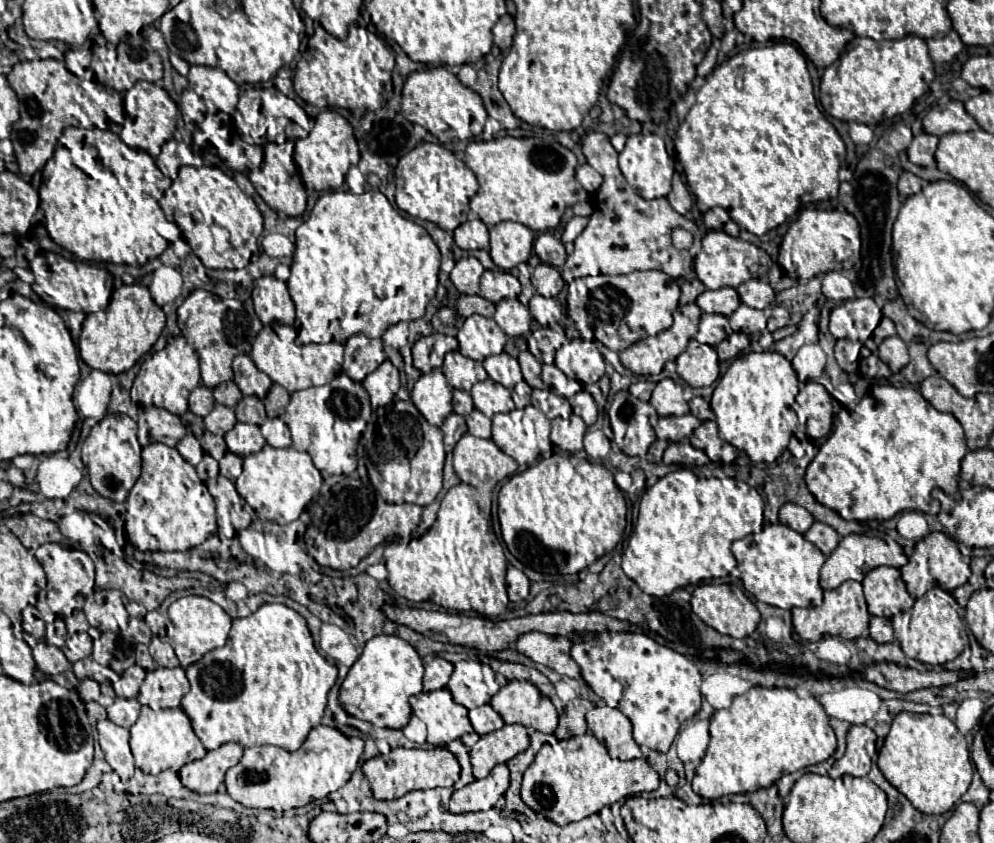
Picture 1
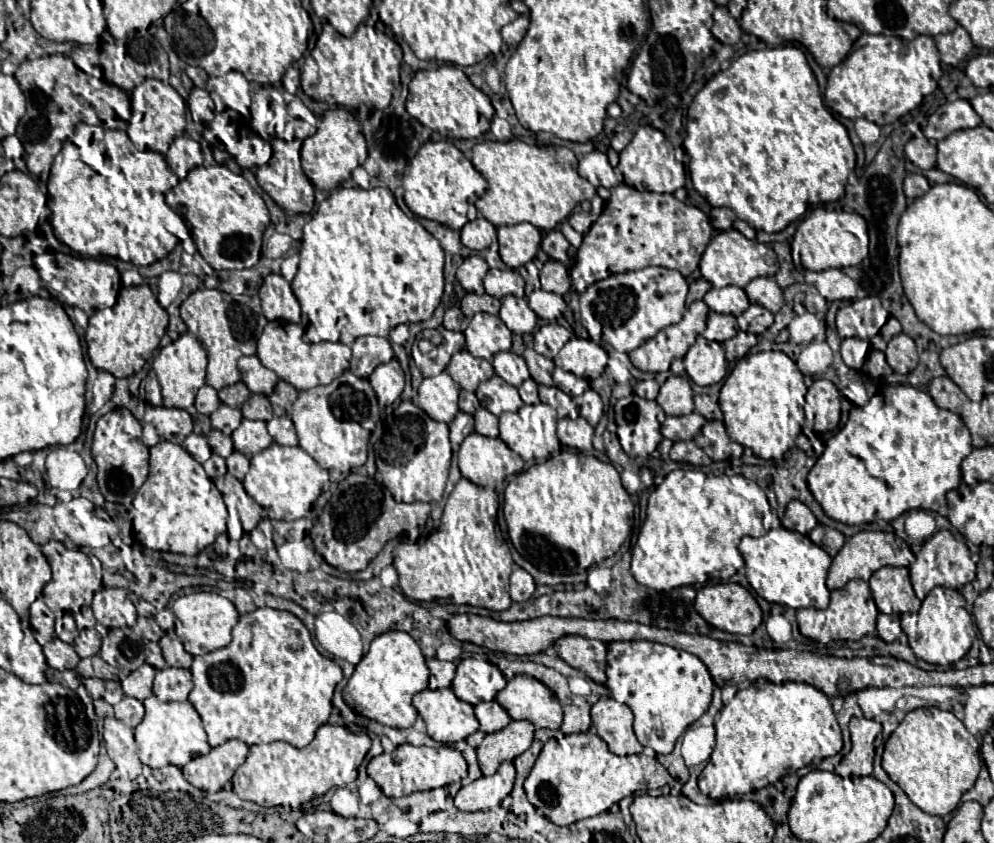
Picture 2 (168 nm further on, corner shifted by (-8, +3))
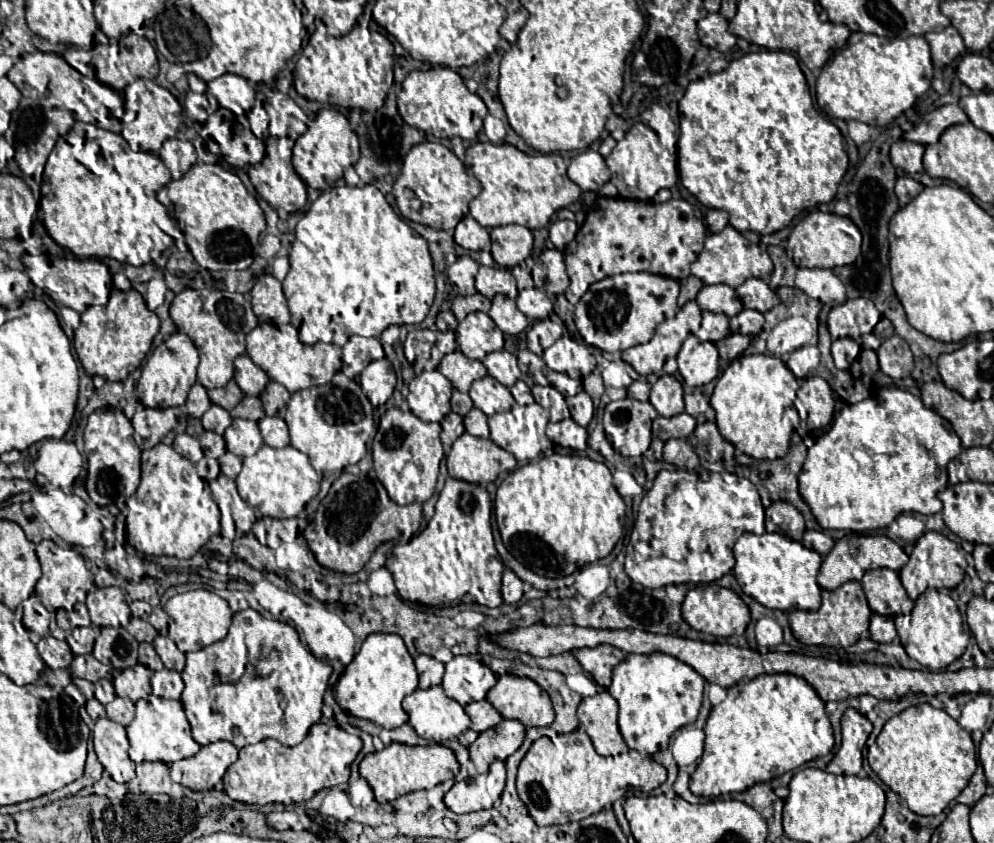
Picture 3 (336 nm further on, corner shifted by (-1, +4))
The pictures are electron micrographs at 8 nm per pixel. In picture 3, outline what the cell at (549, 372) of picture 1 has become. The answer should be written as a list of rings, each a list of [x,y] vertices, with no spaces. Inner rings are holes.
[[[549,371],[547,379],[563,397],[573,397],[583,389],[581,381],[575,381],[569,375],[563,375],[563,373],[557,373],[557,371]]]

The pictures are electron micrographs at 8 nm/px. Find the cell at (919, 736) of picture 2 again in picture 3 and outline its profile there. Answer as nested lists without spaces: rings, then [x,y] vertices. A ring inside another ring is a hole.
[[[929,703],[909,707],[903,713],[891,717],[883,725],[877,741],[867,750],[867,761],[871,765],[871,769],[917,815],[939,815],[967,787],[971,775],[977,769],[975,745],[971,741],[971,735],[953,717],[949,717],[943,709],[935,709]]]

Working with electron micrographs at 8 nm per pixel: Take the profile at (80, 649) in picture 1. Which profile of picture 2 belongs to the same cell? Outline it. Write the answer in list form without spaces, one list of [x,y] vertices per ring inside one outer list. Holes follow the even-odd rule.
[[[95,628],[78,630],[79,635],[74,640],[73,646],[80,658],[92,657],[98,654],[102,637]]]

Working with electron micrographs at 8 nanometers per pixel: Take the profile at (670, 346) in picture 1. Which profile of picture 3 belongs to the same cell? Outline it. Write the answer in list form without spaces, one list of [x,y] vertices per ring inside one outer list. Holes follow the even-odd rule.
[[[695,301],[685,303],[673,319],[665,319],[657,325],[655,335],[649,343],[635,345],[621,353],[623,361],[629,363],[639,375],[659,373],[667,357],[675,357],[687,335],[697,333],[701,325],[701,309]]]

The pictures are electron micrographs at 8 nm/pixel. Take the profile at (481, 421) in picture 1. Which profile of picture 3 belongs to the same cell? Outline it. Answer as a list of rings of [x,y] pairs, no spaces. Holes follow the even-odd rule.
[[[471,409],[467,415],[465,415],[465,431],[475,435],[475,437],[481,437],[481,439],[489,439],[489,427],[487,427],[487,415],[479,409]]]

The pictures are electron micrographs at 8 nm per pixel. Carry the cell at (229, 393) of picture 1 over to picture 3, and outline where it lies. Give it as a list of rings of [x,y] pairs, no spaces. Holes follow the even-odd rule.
[[[229,381],[221,389],[211,389],[209,391],[209,399],[211,399],[211,403],[215,403],[215,405],[227,409],[227,411],[231,411],[243,399],[243,391],[239,389],[239,385],[235,381]]]

